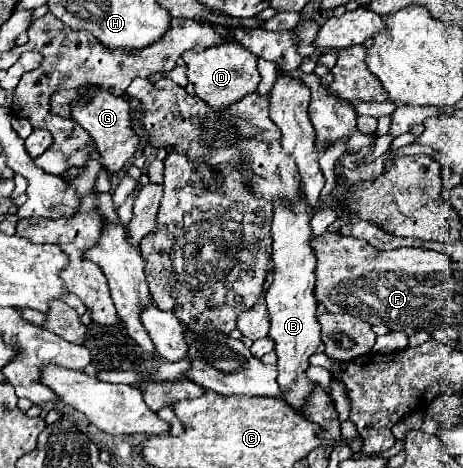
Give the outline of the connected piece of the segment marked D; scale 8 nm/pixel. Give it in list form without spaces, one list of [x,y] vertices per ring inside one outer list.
[[[195,17],[195,21],[211,25],[213,29],[219,29],[219,33],[223,33],[225,41],[211,49],[203,49],[199,53],[195,53],[195,51],[183,53],[183,61],[187,67],[187,79],[189,79],[189,83],[193,83],[195,95],[199,99],[207,101],[213,109],[225,109],[231,103],[243,99],[245,95],[249,95],[257,89],[257,85],[261,81],[261,75],[257,71],[257,57],[251,51],[243,49],[243,45],[239,45],[237,41],[231,41],[231,37],[227,37],[229,29],[225,25],[213,23],[213,21],[201,19],[201,17]]]

